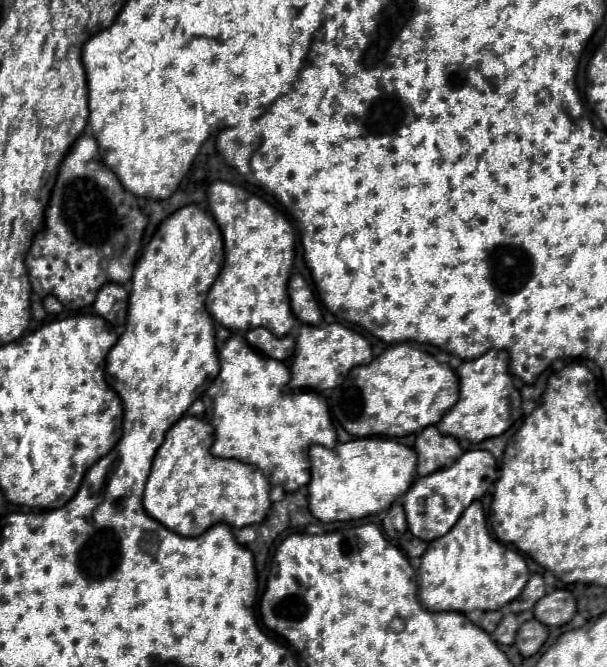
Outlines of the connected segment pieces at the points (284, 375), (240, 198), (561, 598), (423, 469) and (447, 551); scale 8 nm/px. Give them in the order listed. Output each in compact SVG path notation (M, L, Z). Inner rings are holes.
M233 334L225 340L219 350L219 362L221 372L211 384L211 388L205 392L213 404L211 424L215 428L215 442L211 446L211 454L219 458L235 458L239 462L257 466L273 486L279 484L285 488L285 492L295 492L297 488L305 486L309 482L309 446L321 444L331 448L337 444L335 428L331 424L329 406L325 398L317 392L287 394L289 368L283 362L257 352L253 346L249 346L243 334Z
M225 180L209 186L207 202L225 244L225 264L207 294L207 312L233 332L267 326L273 334L289 334L295 324L287 298L287 280L295 258L293 224L263 198Z
M553 590L535 604L533 612L535 620L539 620L545 626L563 626L577 612L575 596L569 590Z
M429 426L417 434L415 452L419 476L427 476L445 466L451 466L463 454L457 438L447 438L439 434L435 426Z
M475 500L457 520L457 524L441 538L433 540L421 556L417 572L419 602L431 612L473 612L499 610L513 602L529 580L523 556L499 544L487 530L481 502Z

